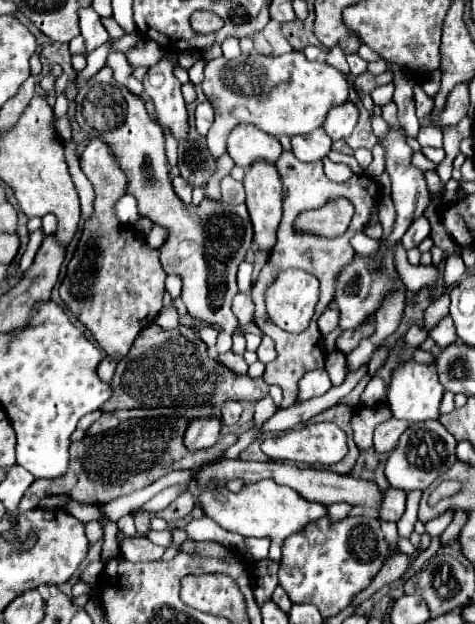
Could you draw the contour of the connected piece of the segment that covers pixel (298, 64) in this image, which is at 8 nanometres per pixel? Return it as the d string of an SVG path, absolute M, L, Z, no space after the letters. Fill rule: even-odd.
M254 52L248 56L240 54L234 60L226 60L224 56L208 60L204 66L202 90L216 112L206 136L206 146L214 160L226 153L226 136L238 124L254 124L270 136L310 134L320 128L332 106L348 100L348 82L344 74L328 64L308 62L302 52L282 56L264 56Z

